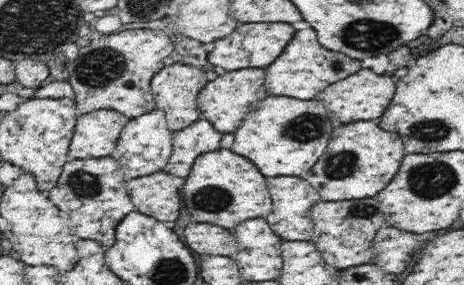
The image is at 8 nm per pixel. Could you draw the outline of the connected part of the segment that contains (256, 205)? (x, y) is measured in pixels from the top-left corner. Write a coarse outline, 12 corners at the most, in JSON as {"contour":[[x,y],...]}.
{"contour":[[225,148],[194,161],[191,223],[233,231],[272,209],[267,178]]}

